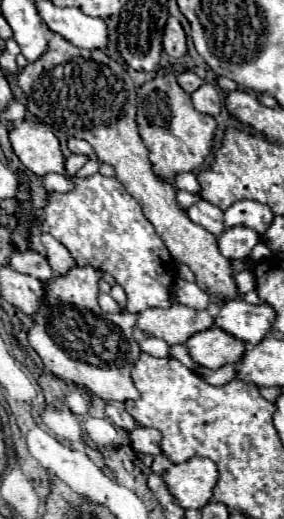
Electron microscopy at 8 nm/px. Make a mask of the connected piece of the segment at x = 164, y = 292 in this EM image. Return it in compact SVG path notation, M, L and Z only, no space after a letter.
M93 174L85 180L79 180L73 176L71 182L75 186L71 192L47 194L47 206L43 208L45 218L41 226L43 232L49 232L51 236L55 236L71 252L77 266L81 268L91 266L91 268L109 272L127 294L127 312L141 312L151 306L167 308L169 296L171 296L171 284L175 280L175 262L169 250L165 248L163 240L159 238L159 234L153 230L151 222L143 216L139 204L125 192L117 176L107 178L101 174Z

